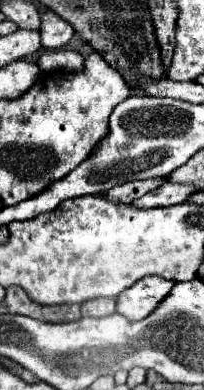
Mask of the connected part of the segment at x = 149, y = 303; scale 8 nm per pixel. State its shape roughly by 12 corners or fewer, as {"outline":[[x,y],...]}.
{"outline":[[143,277],[117,297],[117,313],[145,319],[175,281]]}

